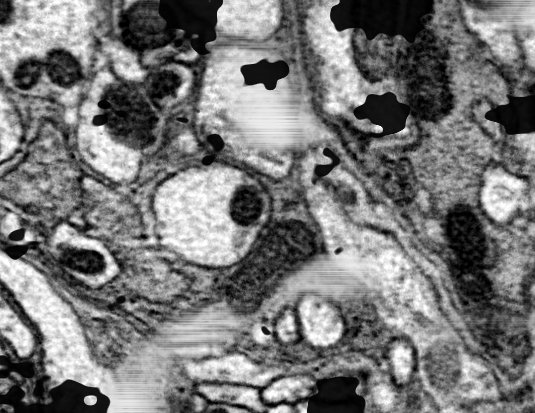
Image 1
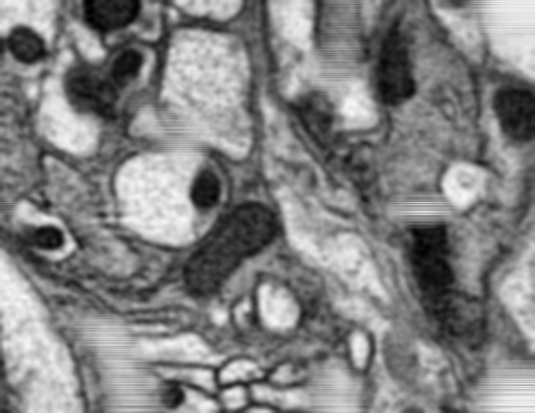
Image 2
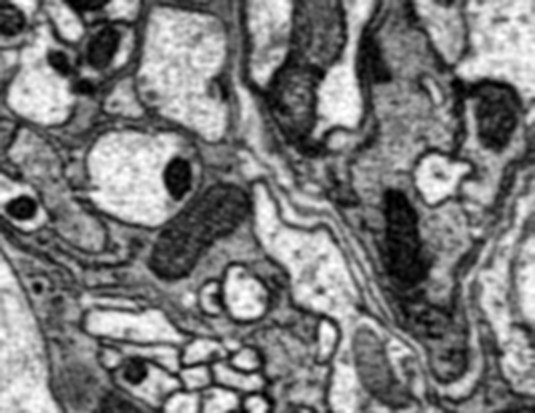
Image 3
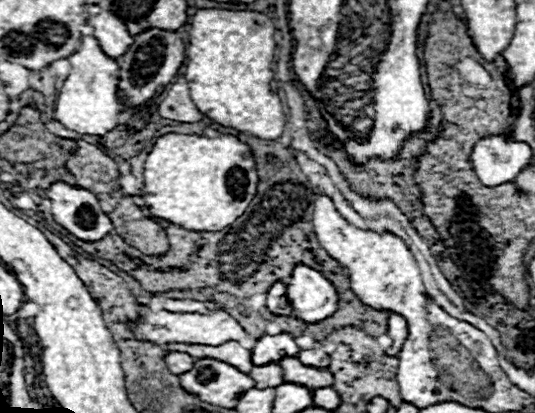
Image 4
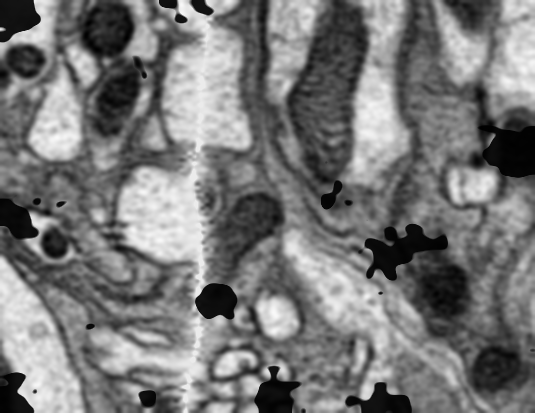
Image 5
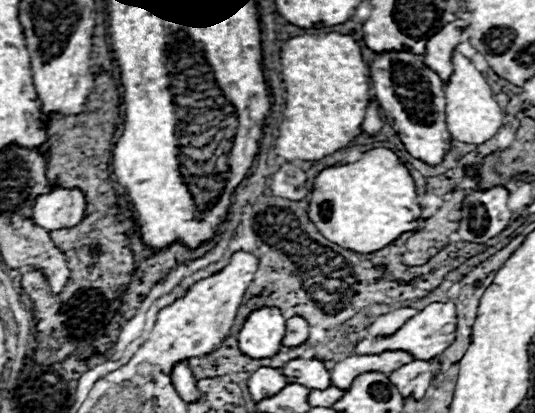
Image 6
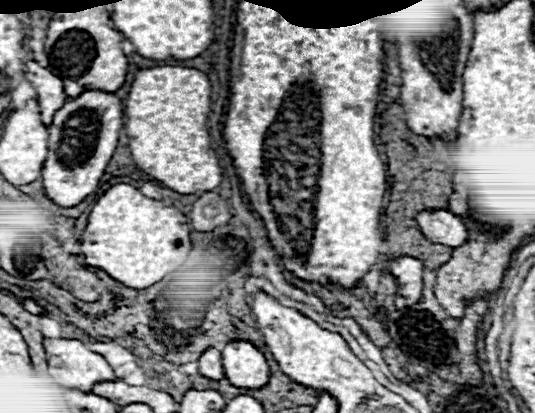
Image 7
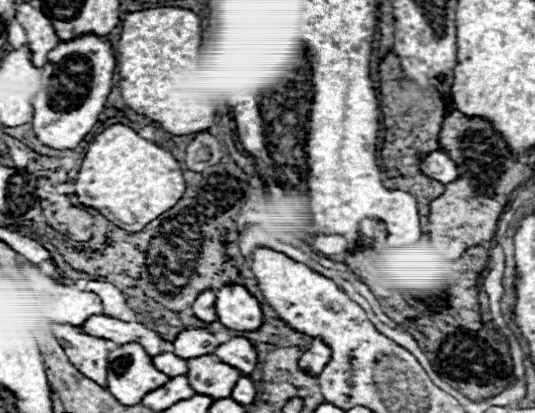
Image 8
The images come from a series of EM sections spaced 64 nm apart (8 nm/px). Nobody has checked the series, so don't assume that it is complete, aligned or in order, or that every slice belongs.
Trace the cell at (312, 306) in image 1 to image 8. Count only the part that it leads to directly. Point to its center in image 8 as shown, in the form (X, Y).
(236, 309)

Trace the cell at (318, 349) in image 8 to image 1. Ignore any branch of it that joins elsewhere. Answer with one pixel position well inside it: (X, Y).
(400, 355)

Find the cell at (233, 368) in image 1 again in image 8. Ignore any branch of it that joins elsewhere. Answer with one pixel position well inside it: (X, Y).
(61, 302)

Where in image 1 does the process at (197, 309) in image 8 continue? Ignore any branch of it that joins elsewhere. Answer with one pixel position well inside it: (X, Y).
(288, 331)

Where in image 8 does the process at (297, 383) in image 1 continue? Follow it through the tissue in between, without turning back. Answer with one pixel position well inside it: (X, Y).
(191, 342)

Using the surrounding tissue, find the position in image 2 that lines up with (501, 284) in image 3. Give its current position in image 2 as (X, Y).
(533, 292)

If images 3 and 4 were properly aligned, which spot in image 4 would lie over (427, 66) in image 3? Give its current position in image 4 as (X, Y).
(476, 46)

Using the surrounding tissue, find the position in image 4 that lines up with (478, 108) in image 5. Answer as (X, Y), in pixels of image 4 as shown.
(506, 86)

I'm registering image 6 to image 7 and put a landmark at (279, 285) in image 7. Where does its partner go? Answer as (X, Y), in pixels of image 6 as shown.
(224, 260)

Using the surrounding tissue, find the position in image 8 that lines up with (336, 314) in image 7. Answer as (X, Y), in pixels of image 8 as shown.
(330, 252)

